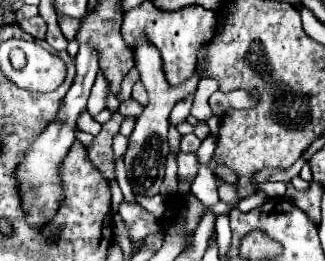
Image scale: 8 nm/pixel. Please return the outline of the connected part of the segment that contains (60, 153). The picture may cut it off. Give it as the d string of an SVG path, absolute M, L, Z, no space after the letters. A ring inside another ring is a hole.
M88 42L80 44L80 52L76 56L76 78L72 88L68 90L68 94L64 96L64 102L56 114L56 120L50 122L50 126L40 134L40 138L28 148L26 152L26 160L18 170L18 186L22 192L22 202L24 202L24 210L28 212L28 220L34 226L44 226L50 222L50 218L54 218L58 206L60 206L60 198L62 198L62 190L60 190L60 178L58 178L58 166L64 158L64 154L68 152L68 148L74 142L74 132L76 132L76 120L82 114L82 110L86 108L88 96L90 96L90 88L94 84L96 72L98 72L98 58L100 52L96 48L92 48Z

